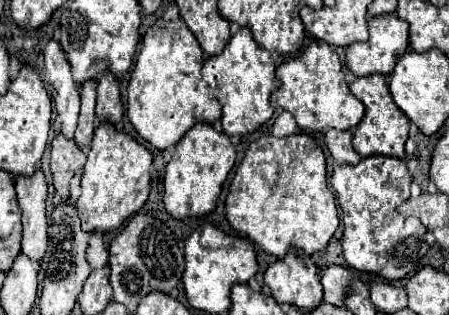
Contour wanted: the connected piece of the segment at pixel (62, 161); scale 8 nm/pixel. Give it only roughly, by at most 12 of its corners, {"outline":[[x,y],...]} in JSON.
{"outline":[[56,133],[50,167],[62,201],[70,195],[70,177],[86,163],[86,151],[74,139]]}

